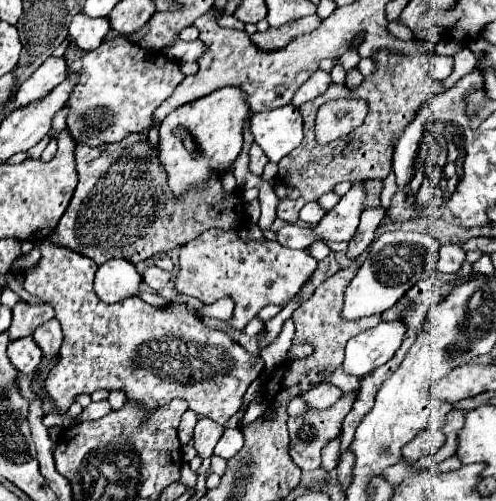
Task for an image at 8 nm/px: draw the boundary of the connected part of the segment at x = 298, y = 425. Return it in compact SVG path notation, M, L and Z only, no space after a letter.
M356 392L344 394L340 402L328 410L310 410L304 418L290 416L290 456L302 470L314 470L320 466L320 450L340 432L340 424L350 412L354 398Z

